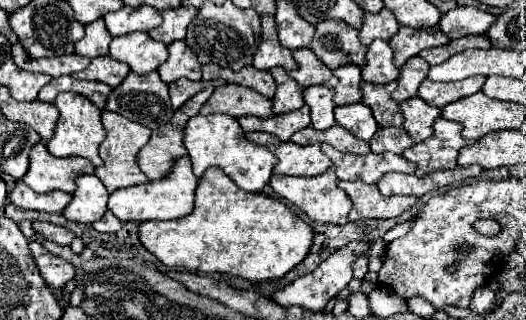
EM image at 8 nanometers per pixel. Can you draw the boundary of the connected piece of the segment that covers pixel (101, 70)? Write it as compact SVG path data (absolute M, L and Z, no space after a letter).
M100 56L100 58L94 58L86 70L74 72L72 76L78 80L98 80L108 84L110 88L118 88L118 84L122 84L128 72L130 68L124 62L118 62L112 56Z

